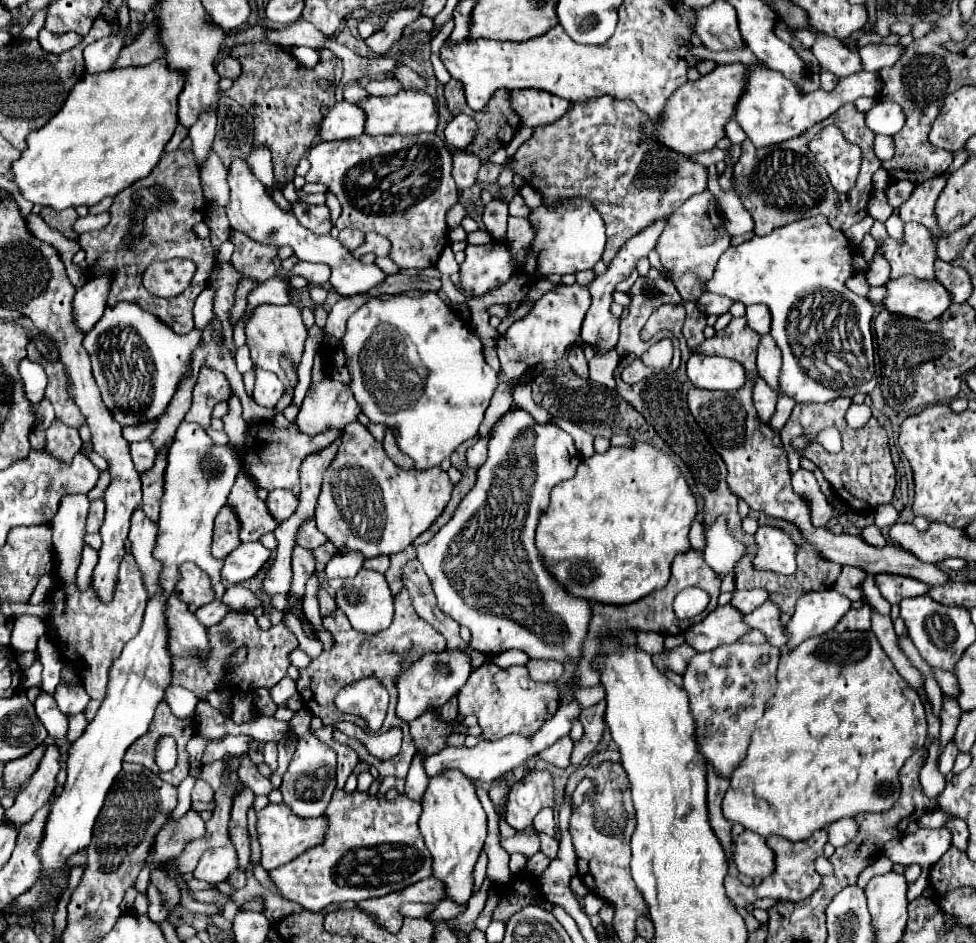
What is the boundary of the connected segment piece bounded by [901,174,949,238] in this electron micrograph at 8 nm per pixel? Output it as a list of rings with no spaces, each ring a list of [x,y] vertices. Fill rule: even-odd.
[[[949,174],[935,176],[927,182],[921,182],[915,186],[913,194],[907,202],[901,204],[901,220],[907,222],[919,222],[931,230],[931,234],[937,238],[939,230],[935,230],[935,202],[947,182]]]

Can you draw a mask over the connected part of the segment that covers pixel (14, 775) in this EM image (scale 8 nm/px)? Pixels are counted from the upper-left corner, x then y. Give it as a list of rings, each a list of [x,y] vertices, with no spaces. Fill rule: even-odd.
[[[39,744],[31,754],[15,760],[15,762],[7,762],[5,764],[5,774],[3,774],[3,782],[7,790],[19,790],[21,786],[25,786],[25,782],[31,778],[31,774],[37,770],[37,764],[45,752],[47,744]]]

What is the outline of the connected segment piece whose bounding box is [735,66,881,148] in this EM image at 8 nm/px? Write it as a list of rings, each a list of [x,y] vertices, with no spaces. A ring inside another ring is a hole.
[[[749,66],[749,70],[751,70],[751,78],[749,78],[745,94],[741,96],[741,100],[737,104],[735,120],[741,124],[747,138],[753,142],[753,146],[759,146],[759,148],[795,138],[795,136],[803,134],[807,128],[829,118],[835,110],[839,110],[839,106],[843,106],[847,102],[855,102],[861,96],[877,98],[879,90],[881,90],[879,76],[873,72],[863,72],[863,70],[859,74],[851,74],[851,76],[843,78],[843,82],[839,82],[835,86],[835,90],[831,90],[831,92],[817,90],[811,94],[803,92],[797,84],[785,80],[779,72],[773,72],[769,68]]]

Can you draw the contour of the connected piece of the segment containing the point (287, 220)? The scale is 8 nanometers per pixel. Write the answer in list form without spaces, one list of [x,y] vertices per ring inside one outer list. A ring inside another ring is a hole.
[[[237,158],[231,164],[227,182],[229,182],[229,188],[231,188],[231,200],[225,206],[225,212],[227,212],[227,218],[229,218],[233,230],[239,230],[239,232],[247,234],[249,238],[253,238],[255,242],[261,242],[261,244],[291,246],[299,260],[327,264],[331,268],[331,280],[329,282],[331,282],[333,290],[341,296],[365,294],[371,288],[381,286],[385,282],[387,274],[377,264],[363,264],[359,258],[355,258],[351,252],[347,252],[347,248],[343,248],[339,240],[331,238],[329,234],[311,234],[311,230],[307,230],[305,226],[301,226],[297,222],[293,212],[281,210],[273,202],[273,198],[267,196],[265,186],[253,176],[249,166],[241,158]],[[263,198],[269,200],[267,206],[263,206]],[[265,228],[267,228],[267,234],[265,234]]]

